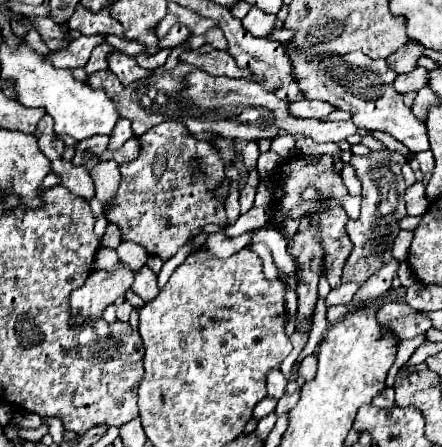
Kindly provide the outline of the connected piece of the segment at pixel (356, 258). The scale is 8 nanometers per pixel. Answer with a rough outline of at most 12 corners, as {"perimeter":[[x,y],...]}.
{"perimeter":[[386,151],[354,155],[360,217],[354,249],[326,307],[350,305],[358,287],[392,261],[406,215],[400,165]]}

